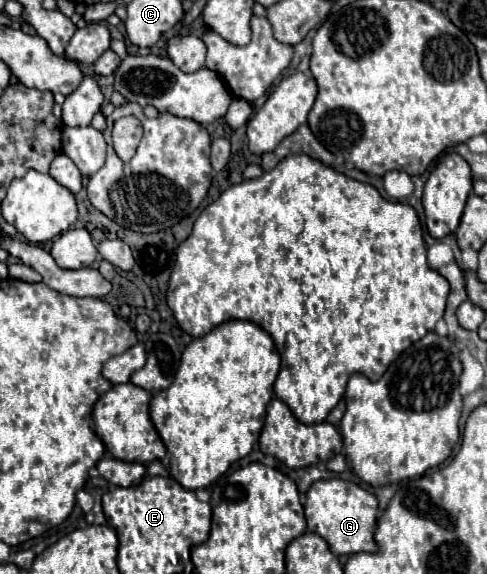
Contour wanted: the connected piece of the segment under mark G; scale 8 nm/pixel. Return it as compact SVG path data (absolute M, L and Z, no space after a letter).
M338 477L312 483L304 503L308 531L318 533L328 543L334 555L376 551L376 541L374 541L376 511L378 511L378 501L370 491L362 489L352 481L344 481Z

